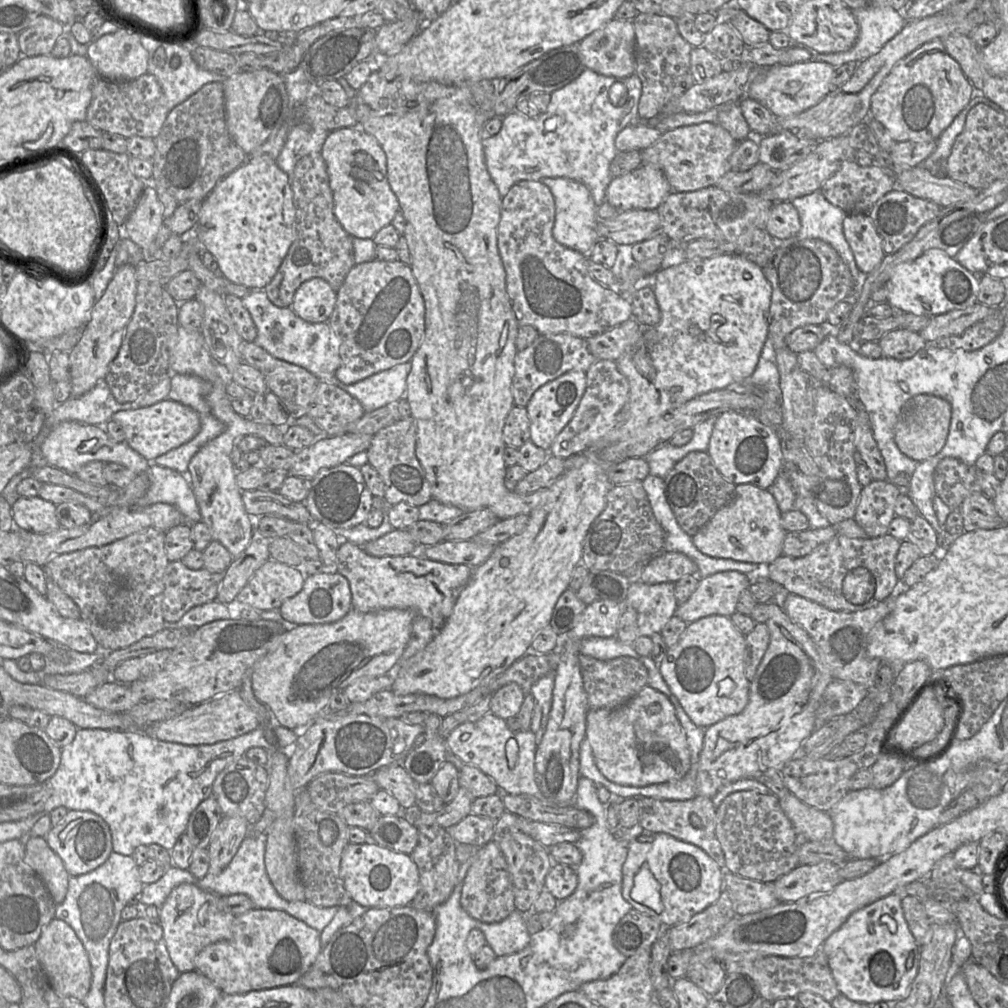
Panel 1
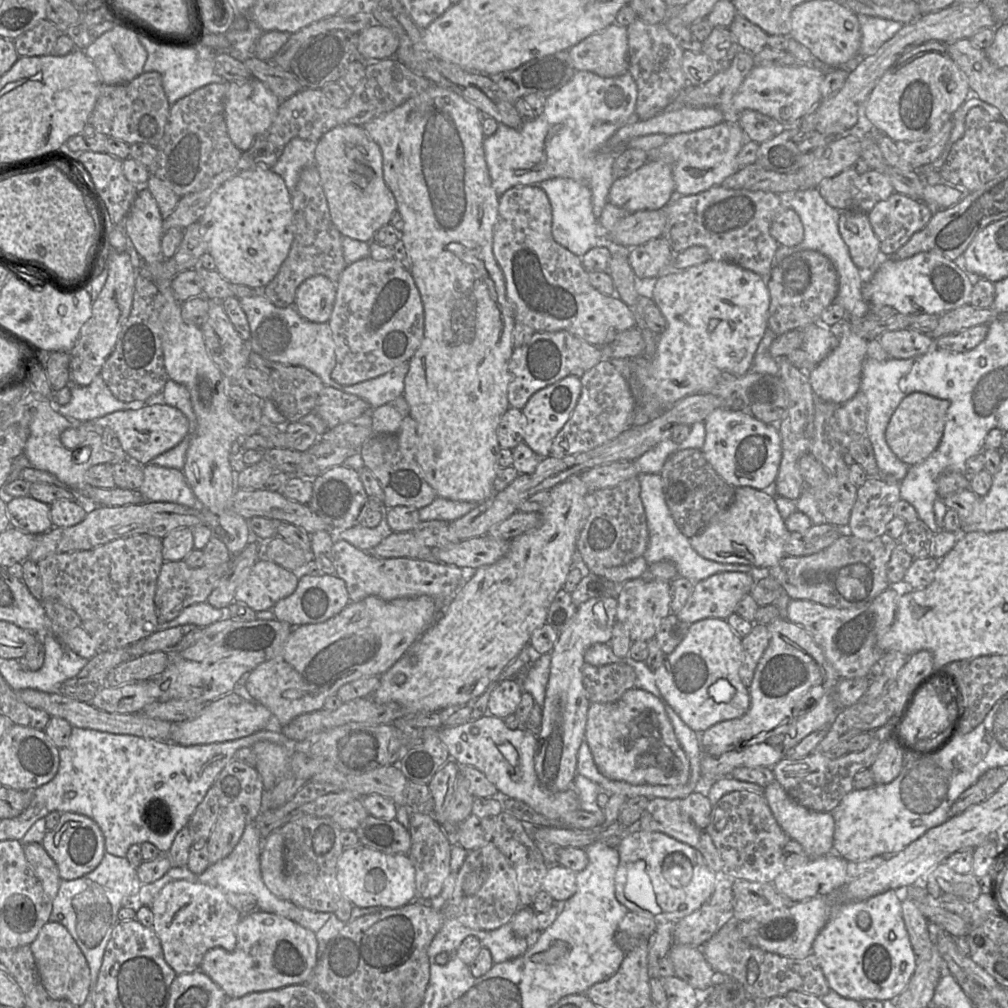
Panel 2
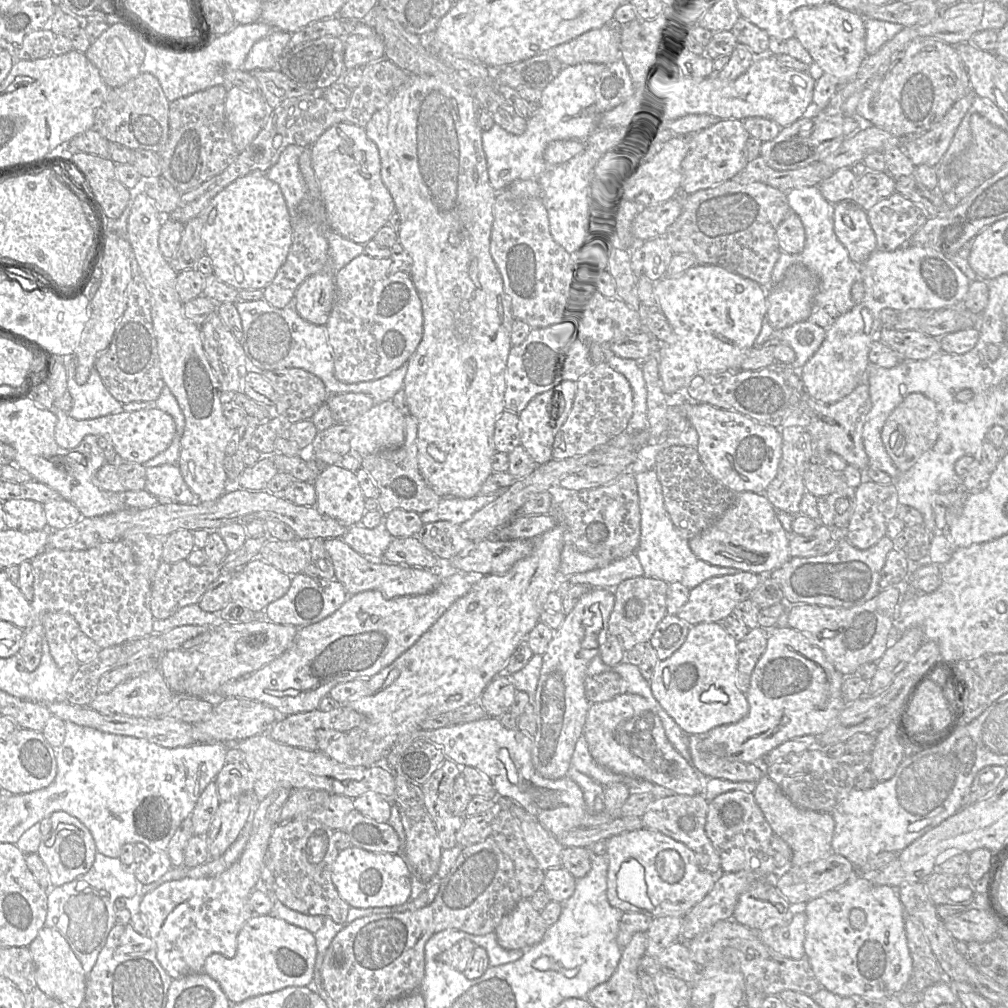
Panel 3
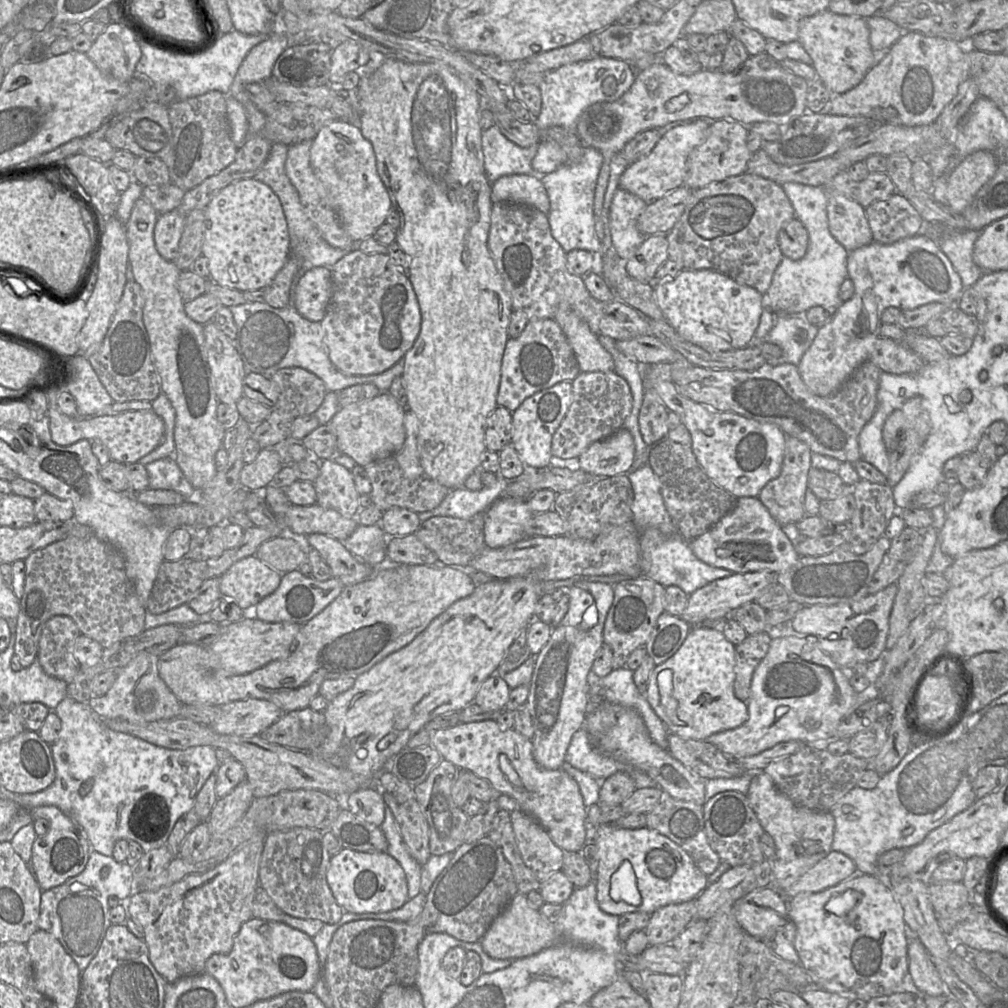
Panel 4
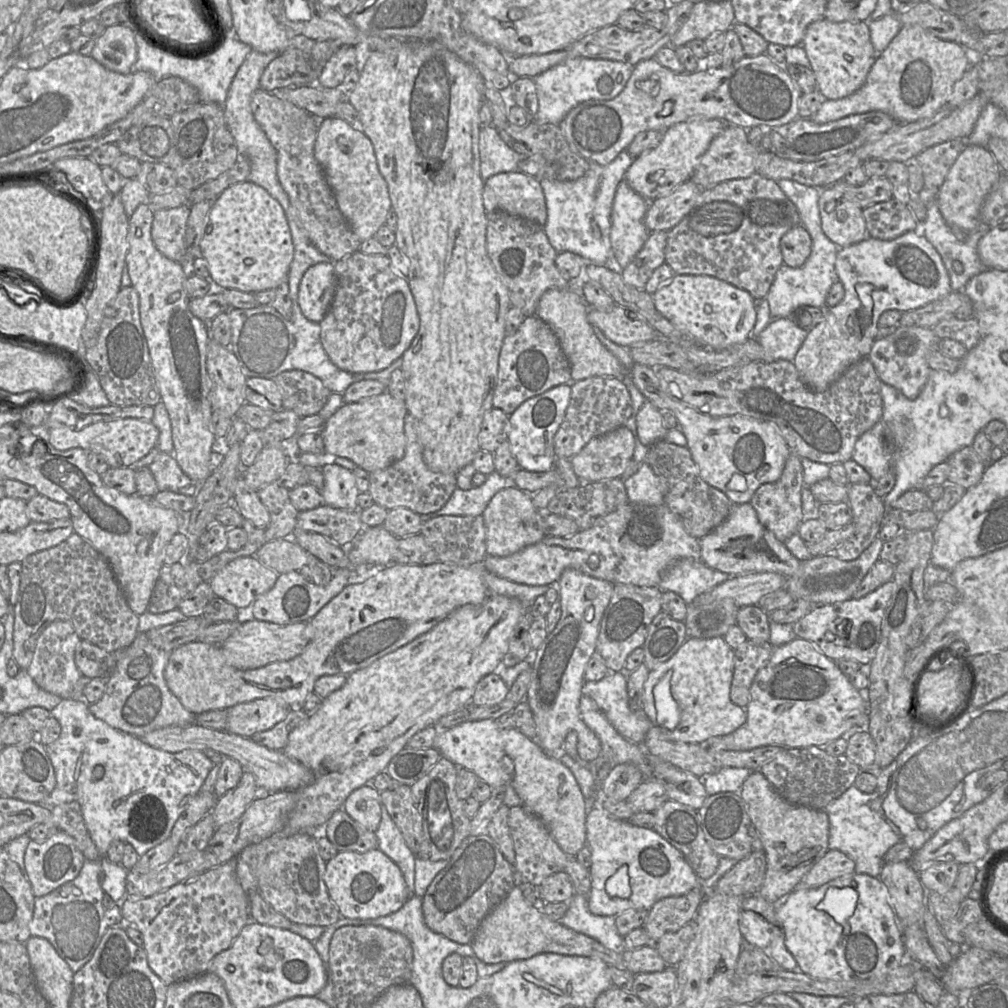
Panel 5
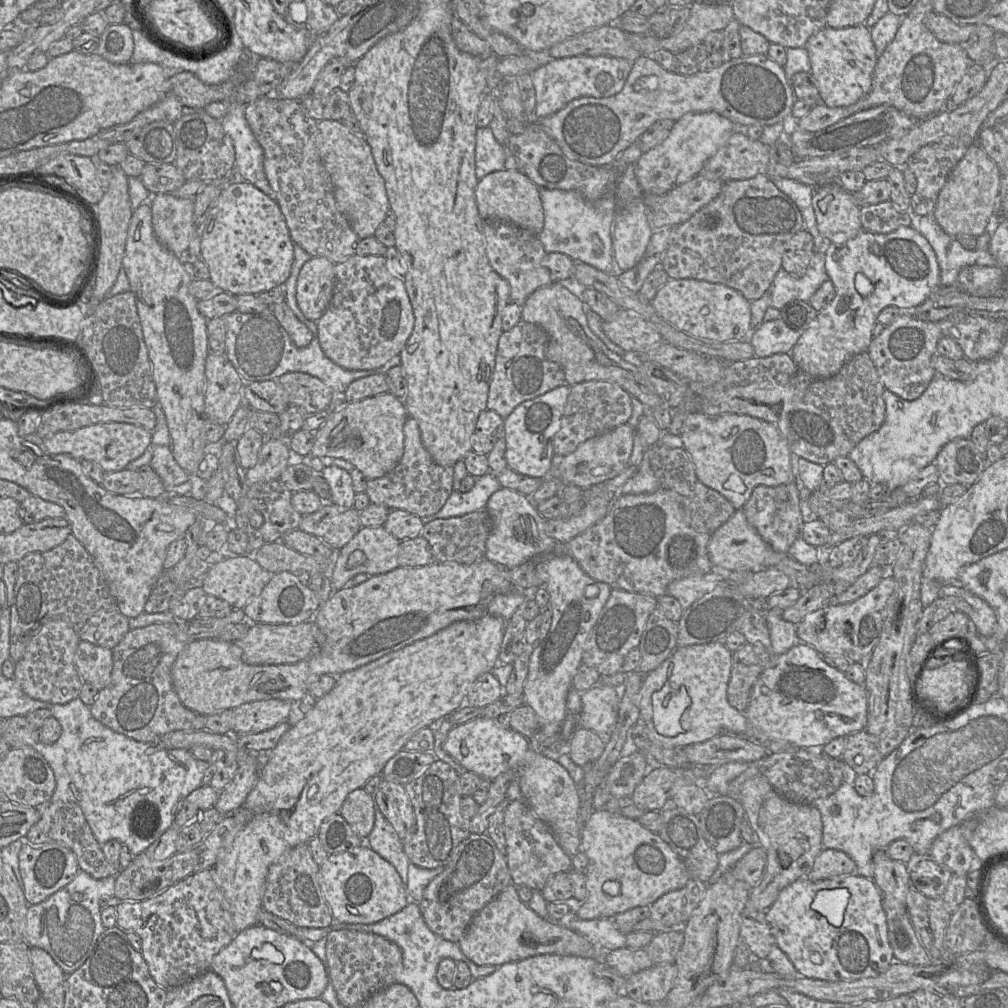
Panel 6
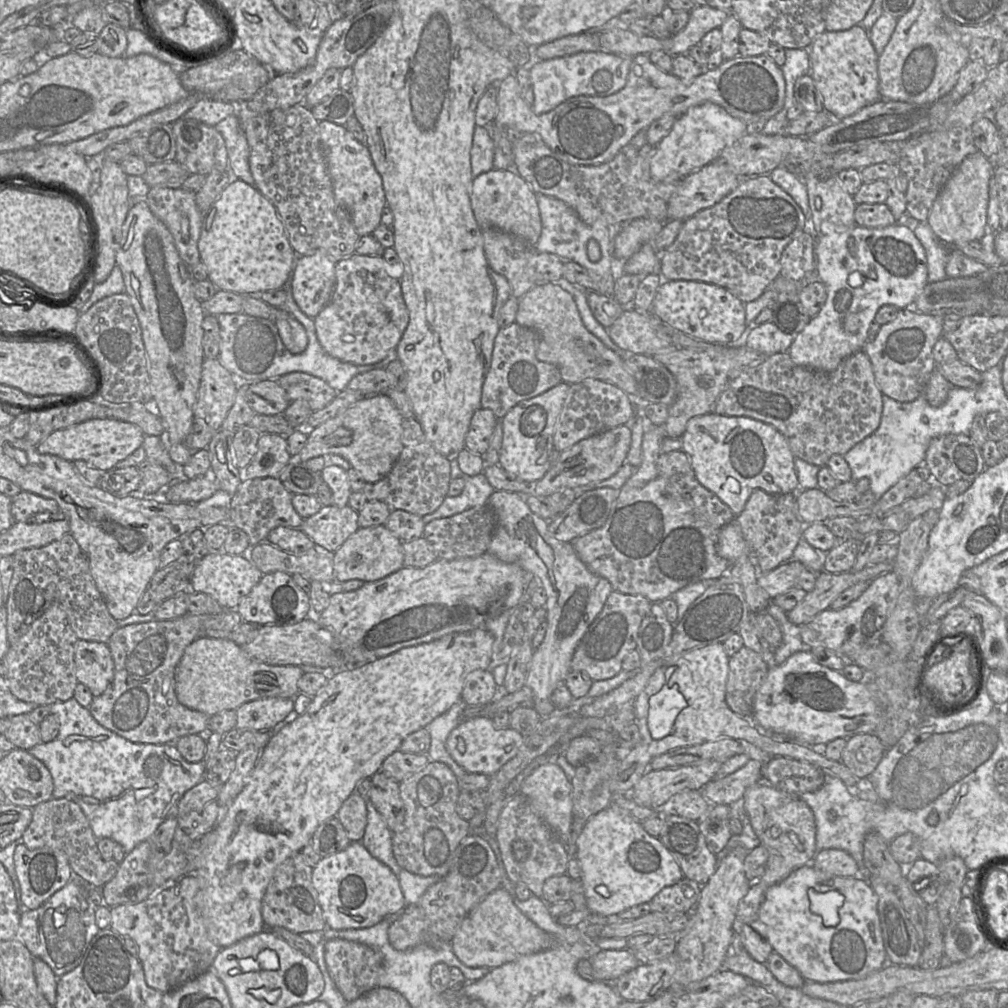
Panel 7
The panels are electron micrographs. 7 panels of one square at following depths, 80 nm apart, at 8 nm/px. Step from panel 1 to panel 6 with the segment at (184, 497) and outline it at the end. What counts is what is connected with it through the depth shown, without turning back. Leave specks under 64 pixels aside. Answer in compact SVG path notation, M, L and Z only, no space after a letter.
M151 444L150 447L152 447L152 458L149 464L162 480L166 494L170 488L186 483L190 479L190 474L174 459L170 446Z

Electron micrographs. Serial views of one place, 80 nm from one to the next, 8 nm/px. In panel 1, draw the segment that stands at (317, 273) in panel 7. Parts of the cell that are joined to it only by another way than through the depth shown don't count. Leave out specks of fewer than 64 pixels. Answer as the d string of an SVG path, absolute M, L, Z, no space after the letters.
M323 278L303 282L294 294L291 308L310 323L328 322L337 301L337 292Z

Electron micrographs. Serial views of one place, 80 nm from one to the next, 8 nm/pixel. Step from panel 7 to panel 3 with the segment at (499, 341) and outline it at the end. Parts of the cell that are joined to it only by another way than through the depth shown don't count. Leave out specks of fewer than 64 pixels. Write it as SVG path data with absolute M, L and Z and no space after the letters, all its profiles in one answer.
M564 325L532 328L524 342L510 350L505 372L505 409L519 414L536 395L564 380L576 382L593 366L587 342Z

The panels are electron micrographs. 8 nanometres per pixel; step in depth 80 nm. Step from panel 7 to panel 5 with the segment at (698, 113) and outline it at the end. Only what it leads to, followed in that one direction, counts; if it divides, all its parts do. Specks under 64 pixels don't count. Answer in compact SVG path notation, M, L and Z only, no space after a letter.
M695 118L674 124L665 130L660 143L636 157L628 168L624 179L628 185L648 201L671 193L693 174L700 158L711 141L727 124L719 119Z

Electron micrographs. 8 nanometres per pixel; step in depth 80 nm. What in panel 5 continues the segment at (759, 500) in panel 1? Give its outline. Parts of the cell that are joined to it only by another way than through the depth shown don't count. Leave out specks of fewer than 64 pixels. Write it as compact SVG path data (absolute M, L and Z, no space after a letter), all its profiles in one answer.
M750 503L735 505L730 515L700 540L701 561L730 576L754 572L775 572L790 578L799 571L799 561L775 535L761 525Z

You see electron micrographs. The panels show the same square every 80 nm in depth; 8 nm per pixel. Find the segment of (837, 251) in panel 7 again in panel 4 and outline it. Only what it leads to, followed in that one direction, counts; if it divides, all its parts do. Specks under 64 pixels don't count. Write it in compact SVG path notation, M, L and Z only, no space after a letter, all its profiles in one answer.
M920 233L890 245L872 242L849 252L847 257L848 278L854 284L854 294L842 303L818 333L804 353L797 368L807 388L815 395L829 397L836 393L864 362L870 359L882 326L881 315L888 307L913 310L932 302L958 301L964 290L961 278L951 261L938 247L937 242Z

